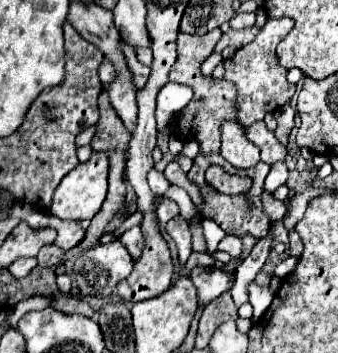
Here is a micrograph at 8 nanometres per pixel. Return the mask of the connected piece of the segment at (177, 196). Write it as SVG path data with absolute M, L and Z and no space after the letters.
M172 185L164 194L164 197L177 203L179 214L187 218L189 224L197 225L201 221L199 210L197 210L188 193L182 188Z

